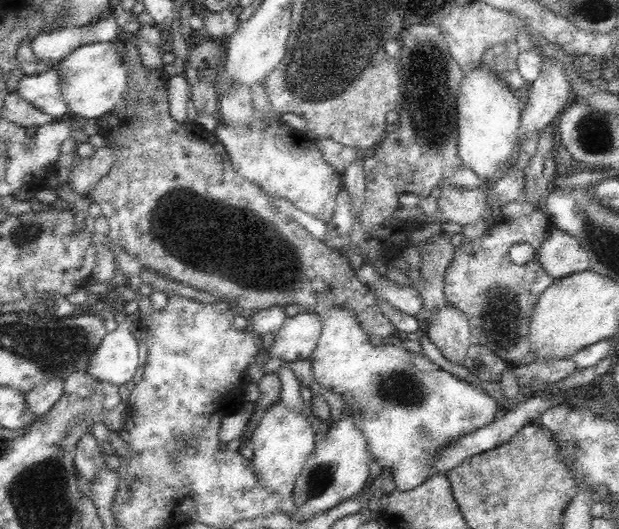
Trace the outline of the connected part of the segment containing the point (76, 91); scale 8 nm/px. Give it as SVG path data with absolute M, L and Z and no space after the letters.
M112 42L83 45L58 62L55 67L59 72L59 88L69 113L99 120L114 109L127 85L127 66L118 46Z

